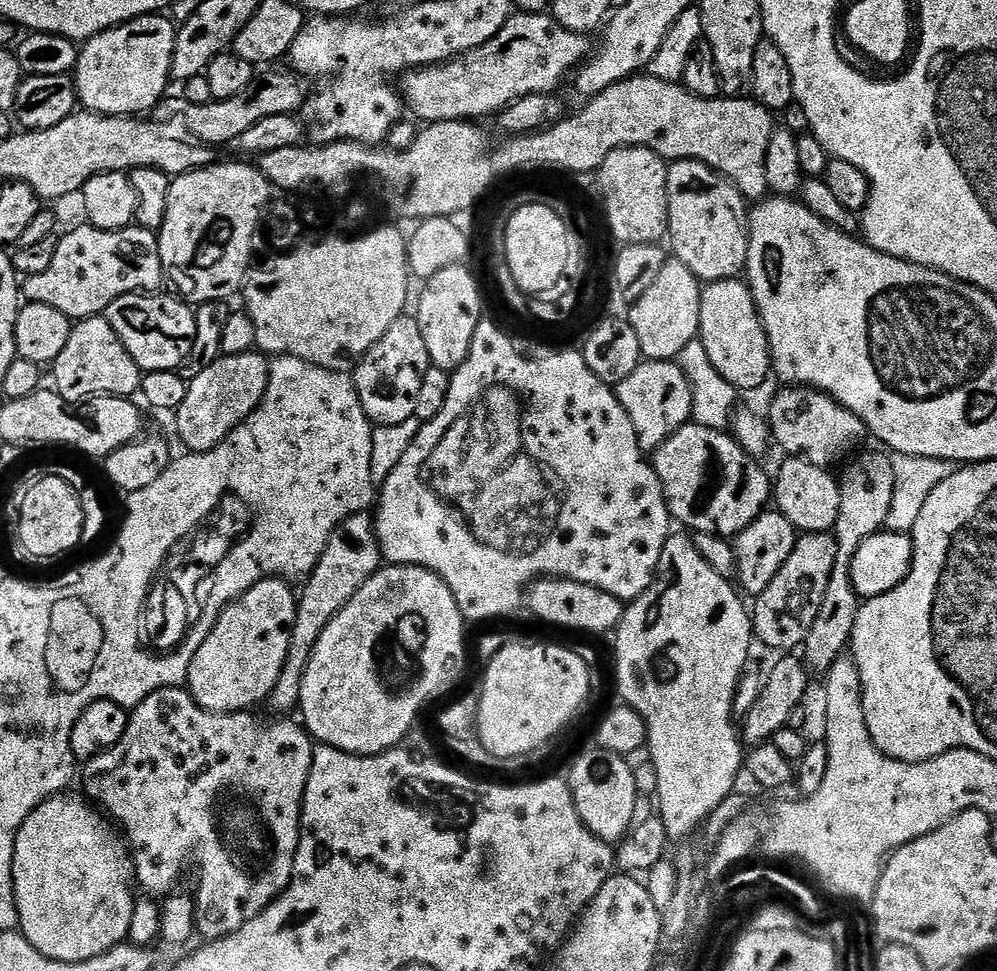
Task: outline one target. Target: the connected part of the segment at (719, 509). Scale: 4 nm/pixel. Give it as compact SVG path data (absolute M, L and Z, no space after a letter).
M695 422L684 424L654 453L654 467L662 482L668 514L693 533L705 532L725 538L734 538L754 518L758 518L770 504L770 476L760 469L761 461L744 451L744 447L727 431L719 432Z

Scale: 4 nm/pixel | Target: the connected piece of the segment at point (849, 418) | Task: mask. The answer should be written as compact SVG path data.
M784 386L781 389L766 411L775 447L788 452L784 454L789 457L827 469L831 469L832 464L839 460L847 461L857 451L855 448L866 437L866 429L864 421L858 419L850 409L844 408L827 392L819 392L817 388Z

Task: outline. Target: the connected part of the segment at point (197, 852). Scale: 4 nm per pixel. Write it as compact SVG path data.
M187 687L163 688L147 696L137 708L131 709L126 734L122 734L122 738L113 748L87 761L82 768L85 792L83 795L92 802L101 800L105 808L103 811L119 825L122 832L122 827L124 827L125 833L123 832L123 835L130 845L130 855L134 865L134 880L139 887L141 884L148 891L145 893L156 898L169 895L174 888L172 883L183 874L184 867L187 864L196 863L196 888L194 887L196 932L199 935L204 935L205 941L217 940L226 934L234 934L234 930L246 926L246 922L250 922L255 916L262 914L262 910L266 910L266 906L273 904L288 889L288 884L292 881L296 851L300 845L300 811L312 765L313 737L303 723L296 721L295 724L292 718L272 718L276 720L270 721L269 724L263 724L258 717L252 715L256 714L248 710L243 712L208 712L196 701Z

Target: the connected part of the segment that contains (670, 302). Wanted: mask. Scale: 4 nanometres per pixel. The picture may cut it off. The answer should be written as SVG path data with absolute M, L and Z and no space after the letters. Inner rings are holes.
M672 258L662 266L662 274L654 278L654 286L631 301L629 308L632 309L626 313L626 319L638 338L644 360L675 361L686 345L699 337L701 291L702 284L696 275L683 262Z

